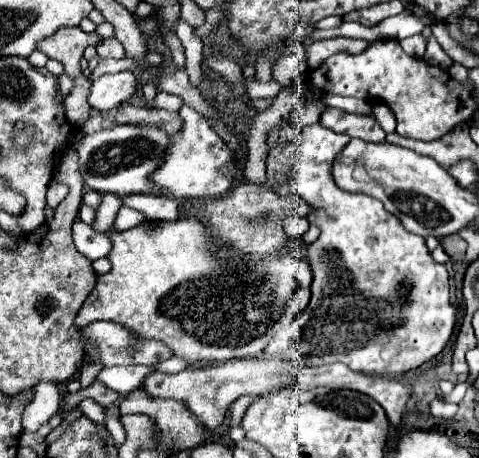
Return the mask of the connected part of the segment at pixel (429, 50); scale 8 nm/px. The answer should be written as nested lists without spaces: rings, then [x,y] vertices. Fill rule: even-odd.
[[[434,35],[428,37],[428,43],[426,43],[426,61],[432,63],[432,65],[440,65],[442,69],[448,69],[452,65],[452,59],[444,53],[444,49],[438,45],[438,41],[434,39]]]

